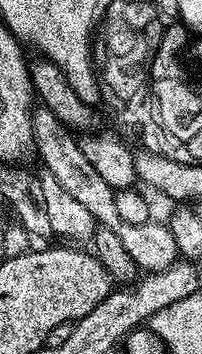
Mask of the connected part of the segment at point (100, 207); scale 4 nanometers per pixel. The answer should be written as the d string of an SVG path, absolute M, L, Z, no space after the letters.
M44 107L34 108L33 111L33 142L35 150L41 156L40 164L55 175L60 186L80 202L81 206L87 210L104 228L115 231L123 243L123 248L127 250L127 255L135 259L138 270L145 273L161 273L167 267L174 265L179 260L177 252L177 240L175 235L171 235L168 224L157 222L157 219L150 219L147 223L123 223L119 219L119 211L115 211L113 195L115 190L103 179L99 179L95 167L87 163L87 158L83 151L79 151L77 146L78 138L69 137L70 130L63 122L54 115L51 110Z

